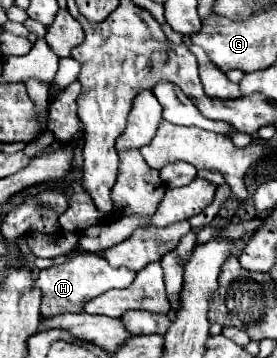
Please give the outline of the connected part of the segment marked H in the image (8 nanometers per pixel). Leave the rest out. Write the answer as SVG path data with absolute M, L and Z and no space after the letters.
M77 252L69 256L67 262L59 266L51 266L47 270L39 272L39 278L35 284L43 290L43 302L41 302L41 316L57 316L59 312L81 312L83 304L111 288L125 288L133 282L135 272L129 268L111 268L107 260L99 254L91 252Z

